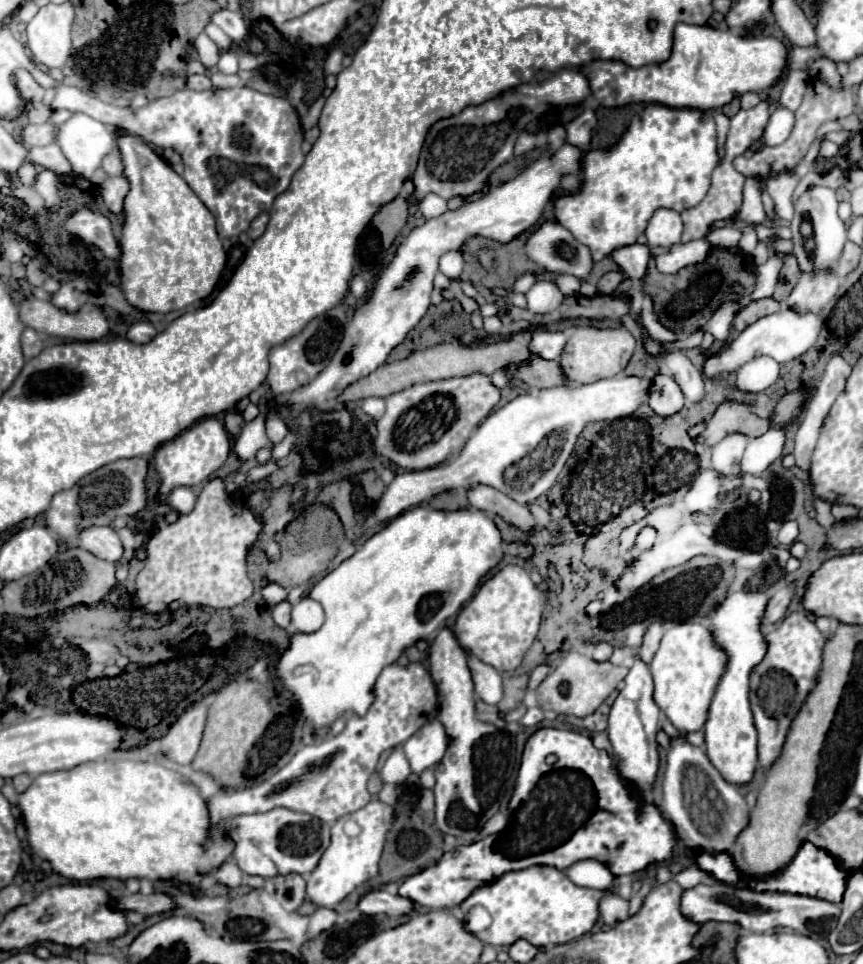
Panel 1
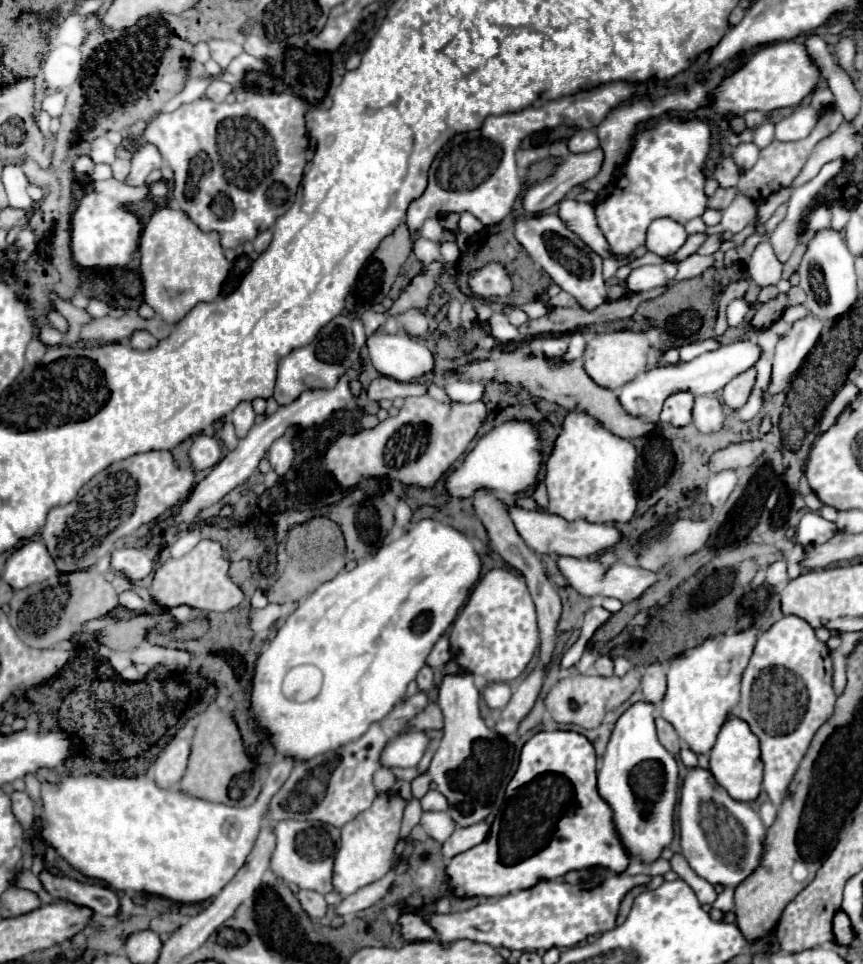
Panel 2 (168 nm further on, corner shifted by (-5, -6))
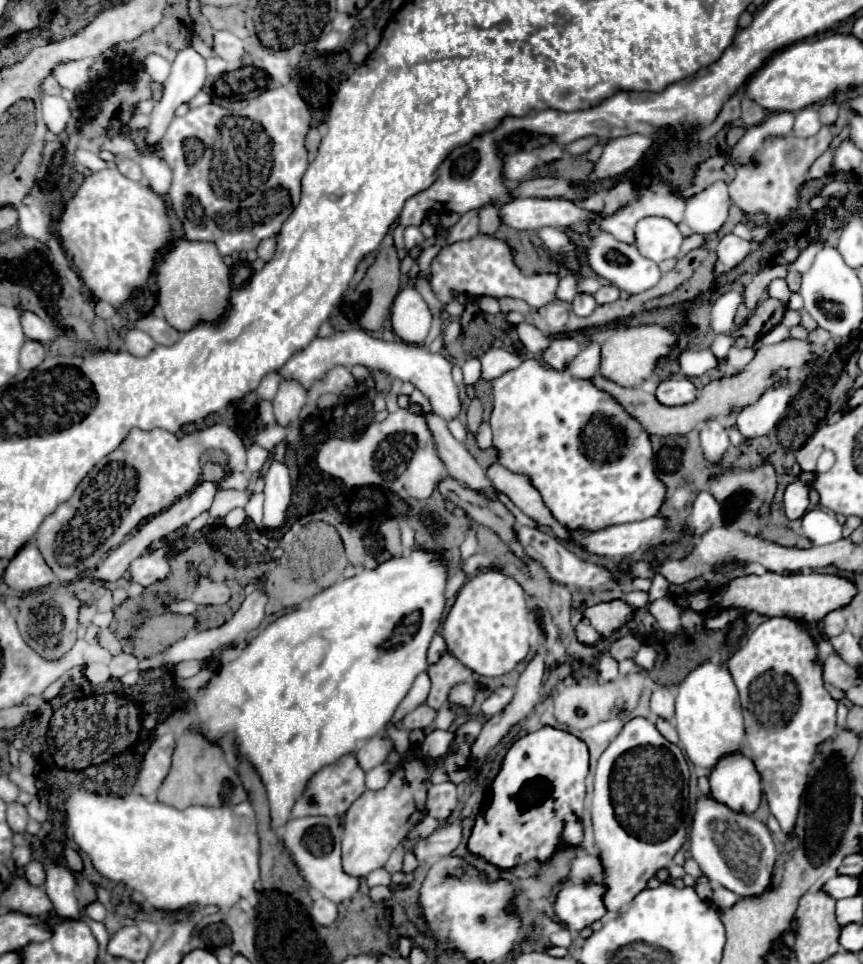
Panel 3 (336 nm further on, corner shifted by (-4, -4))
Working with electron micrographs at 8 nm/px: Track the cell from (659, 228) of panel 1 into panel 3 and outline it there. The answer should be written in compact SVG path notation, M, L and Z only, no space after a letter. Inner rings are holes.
M647 216L637 222L635 246L645 258L653 262L675 258L681 250L681 244L683 236L671 220L659 216Z

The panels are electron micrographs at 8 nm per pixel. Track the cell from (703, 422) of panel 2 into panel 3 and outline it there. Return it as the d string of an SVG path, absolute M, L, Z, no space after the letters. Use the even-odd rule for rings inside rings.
M709 420L701 426L701 448L707 462L717 464L721 462L725 450L729 448L729 436L721 420Z

